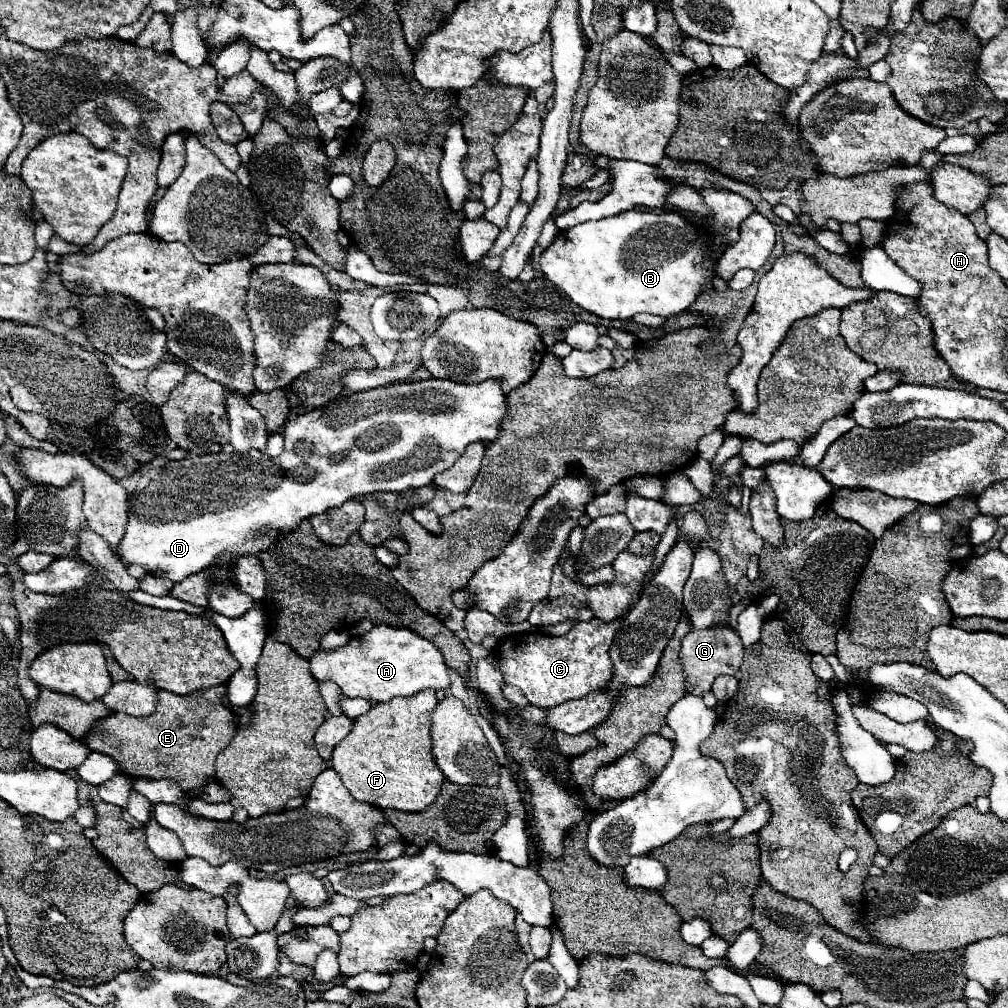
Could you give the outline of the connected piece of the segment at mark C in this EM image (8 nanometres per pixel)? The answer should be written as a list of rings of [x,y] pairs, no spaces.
[[[597,618],[577,622],[565,636],[549,636],[543,632],[527,632],[507,636],[493,652],[507,684],[523,690],[529,704],[549,710],[567,700],[585,698],[589,692],[603,690],[613,674],[609,660],[609,646],[615,632],[621,628],[621,620],[605,624]]]

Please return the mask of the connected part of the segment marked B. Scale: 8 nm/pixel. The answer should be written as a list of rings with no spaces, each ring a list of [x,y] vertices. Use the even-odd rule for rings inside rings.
[[[621,212],[597,222],[583,222],[569,230],[561,230],[553,244],[541,254],[539,268],[547,280],[559,286],[565,296],[579,308],[609,320],[627,320],[633,314],[647,312],[669,318],[685,312],[703,286],[715,276],[715,262],[721,256],[723,242],[693,228],[689,222],[681,222],[677,212],[661,212],[661,222],[653,222],[653,212]]]

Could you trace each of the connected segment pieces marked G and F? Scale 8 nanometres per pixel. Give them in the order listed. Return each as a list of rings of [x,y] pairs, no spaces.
[[[729,622],[719,626],[709,626],[703,630],[689,630],[681,644],[681,662],[685,670],[685,688],[695,696],[703,696],[711,690],[717,676],[733,676],[743,662],[741,638],[731,630]]]
[[[421,690],[419,694],[409,696],[407,700],[393,698],[391,702],[375,704],[367,714],[359,716],[353,722],[353,730],[343,742],[335,746],[331,758],[333,768],[337,770],[353,798],[377,808],[393,808],[403,812],[421,812],[437,798],[445,776],[431,756],[431,712],[435,704],[435,690]]]

